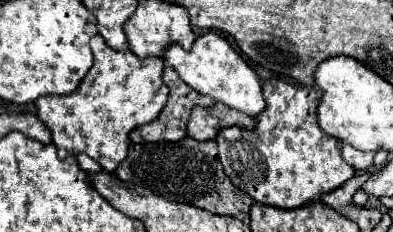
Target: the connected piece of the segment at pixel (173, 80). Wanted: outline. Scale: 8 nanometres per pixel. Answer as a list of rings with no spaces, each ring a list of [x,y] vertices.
[[[165,68],[163,72],[163,82],[169,88],[169,100],[165,104],[165,108],[161,110],[161,114],[139,128],[141,138],[145,142],[177,142],[181,138],[185,138],[187,134],[187,120],[189,120],[189,112],[193,108],[193,104],[201,104],[201,106],[209,106],[213,104],[211,98],[191,90],[173,70]]]

